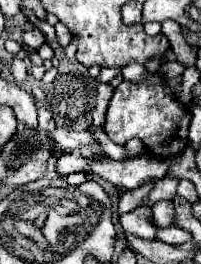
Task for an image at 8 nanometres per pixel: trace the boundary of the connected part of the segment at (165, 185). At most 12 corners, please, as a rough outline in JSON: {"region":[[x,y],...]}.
{"region":[[164,177],[154,183],[154,189],[144,199],[146,207],[158,201],[172,201],[176,195],[178,179]]}

